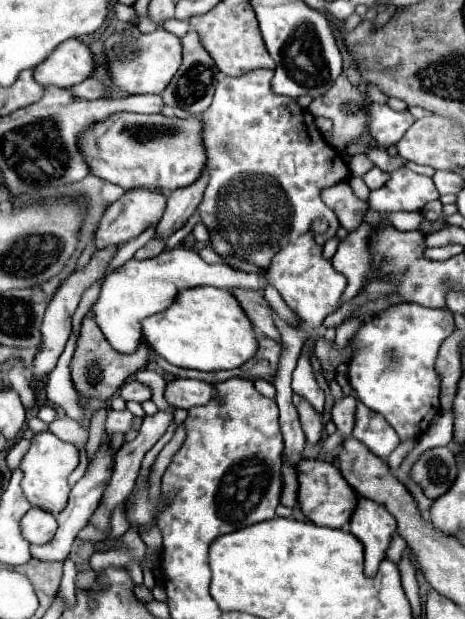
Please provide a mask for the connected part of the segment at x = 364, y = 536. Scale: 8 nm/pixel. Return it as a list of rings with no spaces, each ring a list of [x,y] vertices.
[[[360,498],[358,508],[350,520],[350,534],[354,534],[364,546],[364,574],[374,576],[380,562],[386,558],[392,534],[396,532],[396,520],[376,504],[374,500]]]

